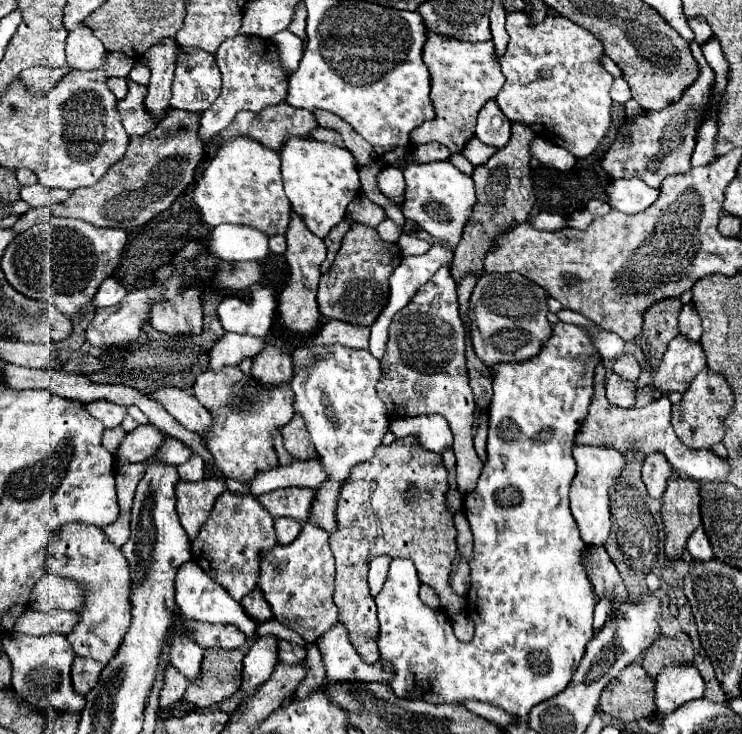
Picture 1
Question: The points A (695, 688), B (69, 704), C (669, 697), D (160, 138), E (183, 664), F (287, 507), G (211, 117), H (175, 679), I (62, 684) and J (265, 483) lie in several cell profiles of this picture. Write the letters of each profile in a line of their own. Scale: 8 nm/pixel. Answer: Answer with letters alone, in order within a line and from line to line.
A C
B I
D
E
F
G
H
J

